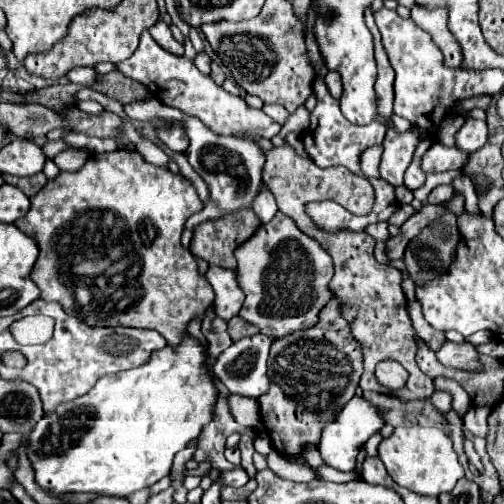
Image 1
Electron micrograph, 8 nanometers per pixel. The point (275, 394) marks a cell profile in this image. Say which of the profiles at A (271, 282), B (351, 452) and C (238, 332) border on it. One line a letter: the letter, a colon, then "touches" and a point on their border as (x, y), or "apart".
A: touches (307, 328)
B: touches (334, 419)
C: apart

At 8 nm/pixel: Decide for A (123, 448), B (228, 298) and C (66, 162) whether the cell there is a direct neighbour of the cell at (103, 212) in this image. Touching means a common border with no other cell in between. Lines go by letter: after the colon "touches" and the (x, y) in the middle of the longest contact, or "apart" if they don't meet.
A: touches (179, 344)
B: touches (212, 289)
C: touches (79, 168)

